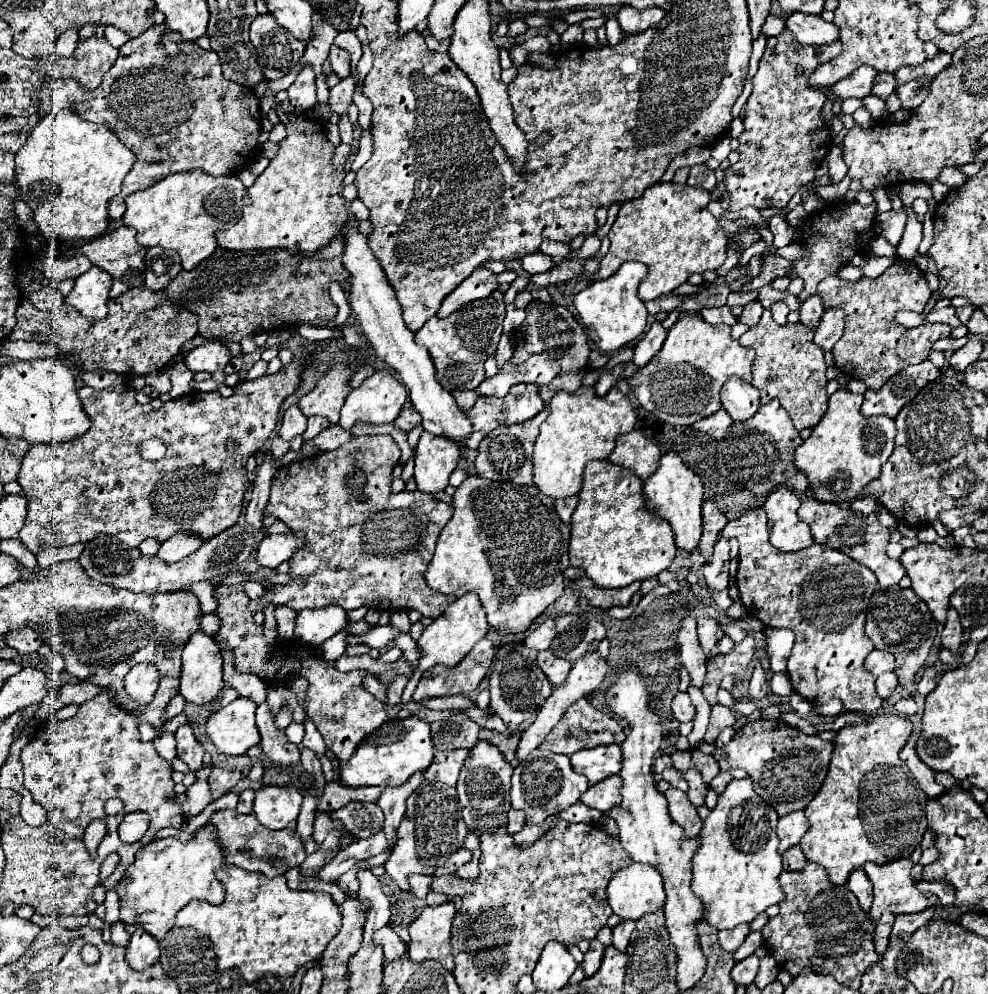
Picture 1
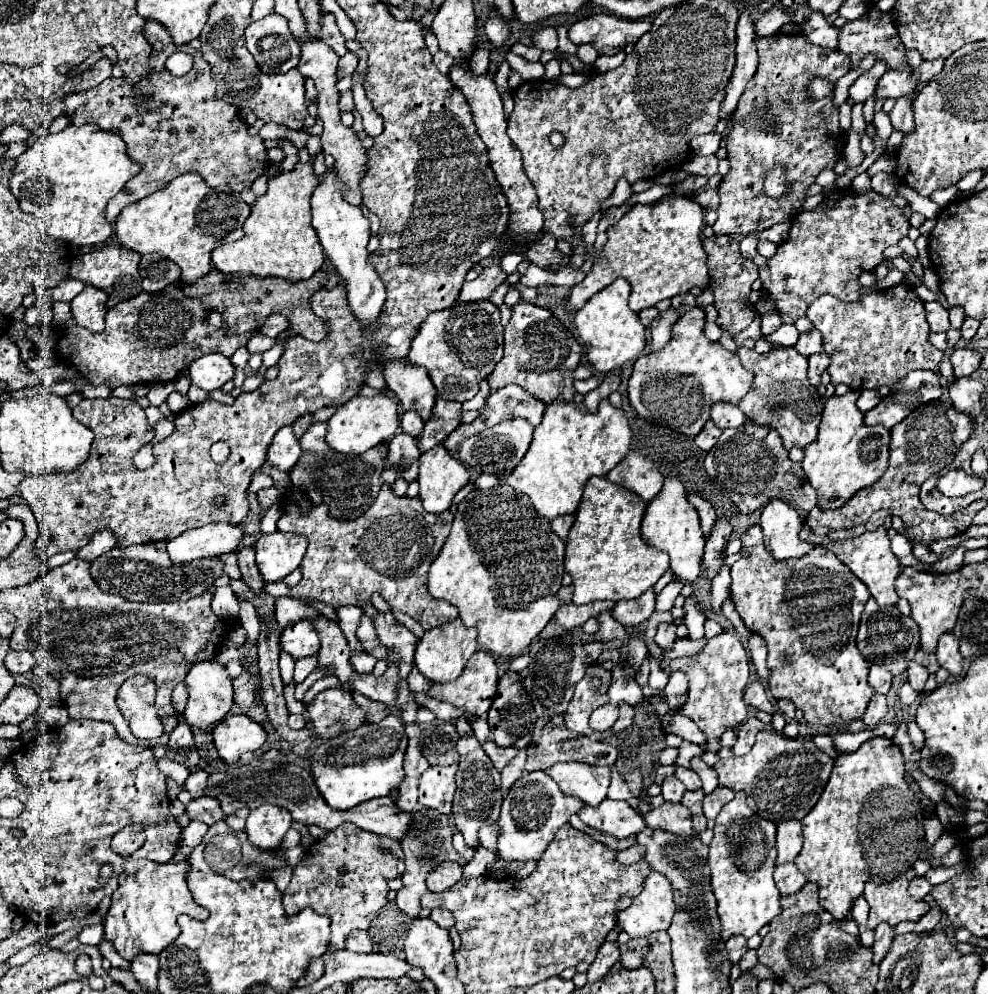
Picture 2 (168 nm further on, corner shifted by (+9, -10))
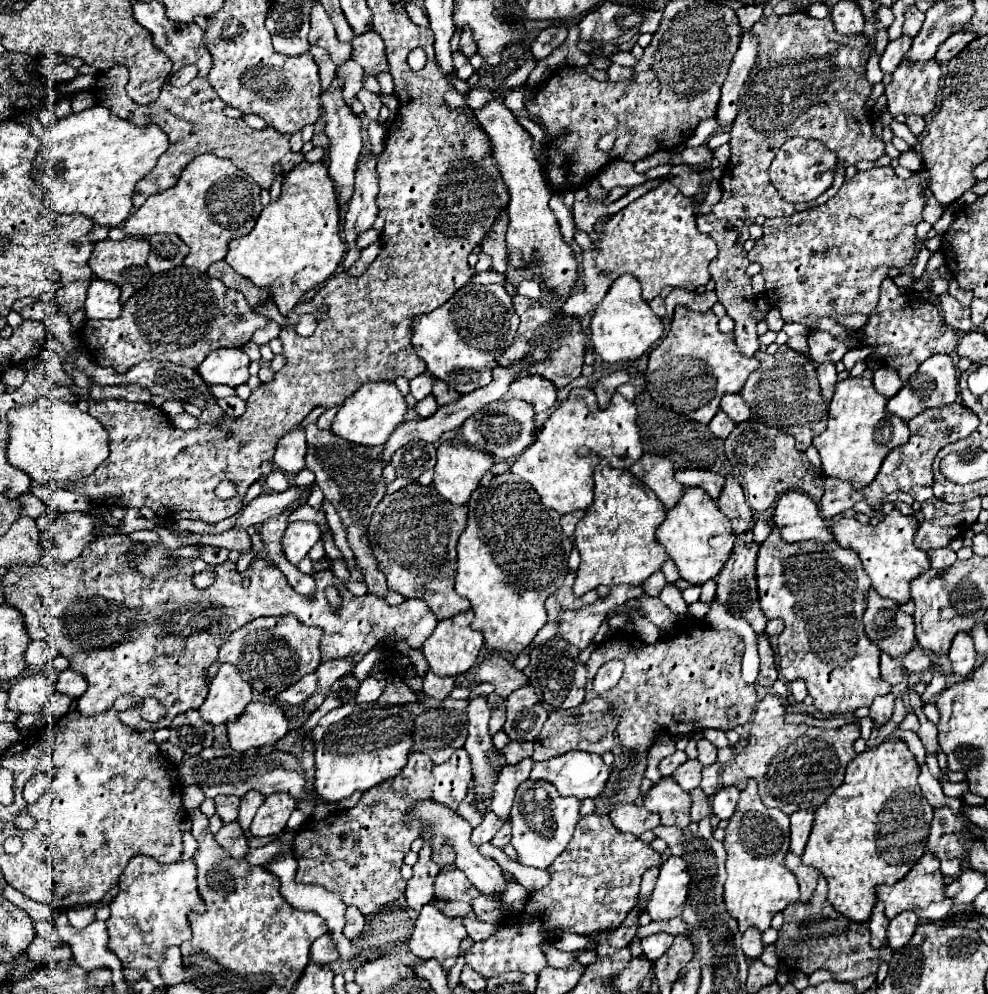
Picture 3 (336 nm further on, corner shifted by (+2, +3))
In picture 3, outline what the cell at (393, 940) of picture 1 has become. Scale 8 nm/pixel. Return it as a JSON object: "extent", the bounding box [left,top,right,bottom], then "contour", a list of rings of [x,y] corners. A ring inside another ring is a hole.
{"extent":[344,906,364,940],"contour":[[[348,906],[346,908],[346,926],[344,926],[344,936],[348,936],[350,940],[352,938],[358,938],[360,932],[364,928],[364,916],[362,912],[356,908],[356,906]]]}

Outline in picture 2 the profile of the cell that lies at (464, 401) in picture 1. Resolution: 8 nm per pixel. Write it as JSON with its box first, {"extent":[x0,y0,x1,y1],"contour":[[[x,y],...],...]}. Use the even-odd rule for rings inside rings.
{"extent":[415,399,461,453],"contour":[[[437,399],[433,415],[424,426],[421,435],[415,437],[421,453],[428,451],[445,441],[445,437],[461,423],[461,403]]]}

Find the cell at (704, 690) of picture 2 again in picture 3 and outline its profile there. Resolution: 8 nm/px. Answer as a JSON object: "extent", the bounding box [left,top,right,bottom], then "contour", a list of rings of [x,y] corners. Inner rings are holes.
{"extent":[586,618,756,754],"contour":[[[682,618],[676,626],[680,626],[678,630],[686,632],[678,632],[672,640],[658,640],[656,644],[644,644],[640,638],[636,638],[636,634],[608,636],[592,650],[586,664],[586,700],[596,698],[592,680],[602,664],[608,660],[622,660],[626,664],[620,682],[600,696],[604,696],[620,716],[616,732],[622,746],[632,754],[648,752],[658,732],[684,736],[704,728],[718,728],[724,732],[734,730],[736,726],[750,722],[756,708],[755,686],[748,686],[742,680],[742,660],[734,654],[740,636],[732,630],[714,630],[706,622],[692,618]],[[728,708],[736,710],[736,718],[726,716]]]}

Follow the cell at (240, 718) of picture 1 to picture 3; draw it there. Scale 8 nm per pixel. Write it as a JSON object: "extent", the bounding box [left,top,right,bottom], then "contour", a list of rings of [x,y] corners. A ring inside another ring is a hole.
{"extent":[228,702,288,752],"contour":[[[250,702],[244,716],[240,716],[234,724],[228,724],[228,738],[234,750],[246,752],[250,748],[276,744],[288,734],[288,730],[288,720],[280,706]]]}

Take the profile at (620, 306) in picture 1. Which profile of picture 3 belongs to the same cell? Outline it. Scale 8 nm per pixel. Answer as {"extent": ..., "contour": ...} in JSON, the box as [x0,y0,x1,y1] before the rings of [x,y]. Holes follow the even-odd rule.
{"extent":[590,274,664,362],"contour":[[[624,274],[620,276],[612,288],[608,290],[602,304],[596,308],[590,324],[590,338],[594,344],[594,350],[600,354],[604,362],[624,362],[624,360],[638,360],[654,342],[658,342],[664,334],[662,320],[652,312],[648,302],[640,296],[640,282]]]}

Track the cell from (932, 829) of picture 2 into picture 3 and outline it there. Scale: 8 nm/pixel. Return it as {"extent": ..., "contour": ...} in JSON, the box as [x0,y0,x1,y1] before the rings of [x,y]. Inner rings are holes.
{"extent":[876,852,952,922],"contour":[[[926,852],[916,864],[914,868],[908,872],[908,876],[904,876],[900,882],[892,884],[892,886],[878,886],[876,888],[878,900],[882,900],[886,904],[886,918],[892,920],[894,916],[898,916],[900,912],[916,912],[916,916],[920,916],[926,922],[936,922],[936,920],[944,920],[950,916],[952,912],[952,900],[946,896],[946,884],[944,884],[944,876],[940,872],[940,860]]]}

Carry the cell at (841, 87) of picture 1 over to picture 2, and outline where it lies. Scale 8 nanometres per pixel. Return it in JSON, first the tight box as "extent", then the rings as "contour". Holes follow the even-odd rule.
{"extent":[847,61,885,105],"contour":[[[877,61],[869,71],[865,71],[851,87],[849,87],[849,97],[847,103],[855,105],[855,103],[863,103],[867,101],[873,93],[875,93],[875,85],[879,81],[879,77],[885,73],[885,63]]]}

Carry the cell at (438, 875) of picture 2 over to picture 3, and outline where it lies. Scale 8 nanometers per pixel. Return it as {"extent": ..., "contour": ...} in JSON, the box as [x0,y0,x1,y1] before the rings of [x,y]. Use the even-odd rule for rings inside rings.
{"extent":[432,846,454,866],"contour":[[[444,846],[444,848],[440,848],[438,852],[432,854],[432,860],[434,860],[438,866],[448,866],[448,864],[454,862],[454,852],[452,852],[452,848]]]}

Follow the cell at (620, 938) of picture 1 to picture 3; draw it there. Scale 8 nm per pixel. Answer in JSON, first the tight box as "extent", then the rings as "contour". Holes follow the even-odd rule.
{"extent":[642,932,674,962],"contour":[[[666,932],[652,934],[642,940],[642,952],[650,962],[656,962],[672,946],[672,940],[674,940],[674,936],[666,934]]]}

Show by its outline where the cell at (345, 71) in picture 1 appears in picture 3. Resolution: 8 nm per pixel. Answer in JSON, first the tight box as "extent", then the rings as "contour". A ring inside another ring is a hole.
{"extent":[352,32,388,76],"contour":[[[366,32],[352,40],[354,52],[352,60],[356,60],[366,74],[376,76],[380,72],[388,72],[388,58],[384,52],[384,42],[376,32]]]}

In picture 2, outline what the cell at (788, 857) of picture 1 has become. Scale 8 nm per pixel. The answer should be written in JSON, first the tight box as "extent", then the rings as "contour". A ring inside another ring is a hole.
{"extent":[775,863,807,895],"contour":[[[783,863],[775,867],[775,883],[781,895],[789,895],[789,893],[797,893],[807,883],[807,879],[795,867],[795,863]]]}

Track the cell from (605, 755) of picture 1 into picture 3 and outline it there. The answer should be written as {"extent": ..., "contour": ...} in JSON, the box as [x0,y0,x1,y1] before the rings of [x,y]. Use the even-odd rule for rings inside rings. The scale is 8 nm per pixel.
{"extent":[530,752,612,798],"contour":[[[568,752],[546,762],[536,762],[530,772],[530,780],[550,782],[564,798],[596,798],[610,772],[612,768],[606,766],[598,754]]]}

